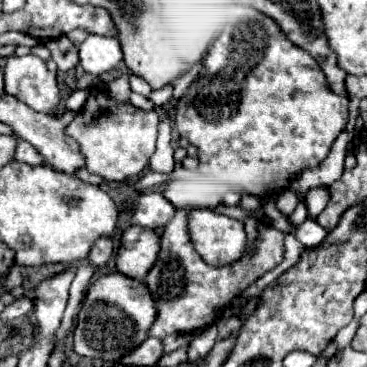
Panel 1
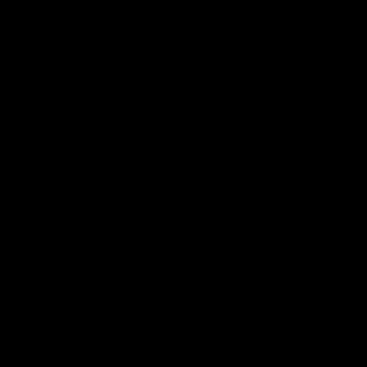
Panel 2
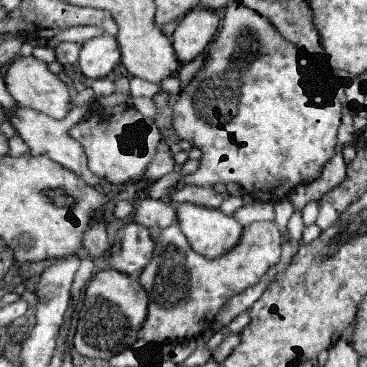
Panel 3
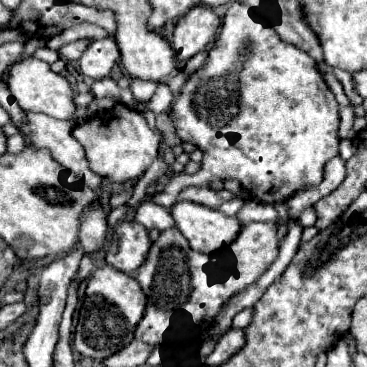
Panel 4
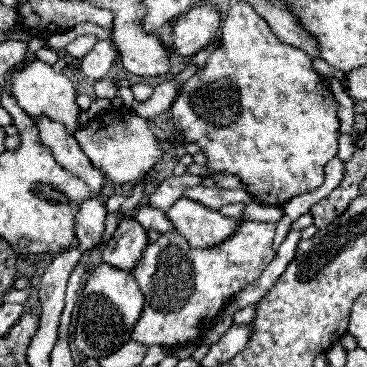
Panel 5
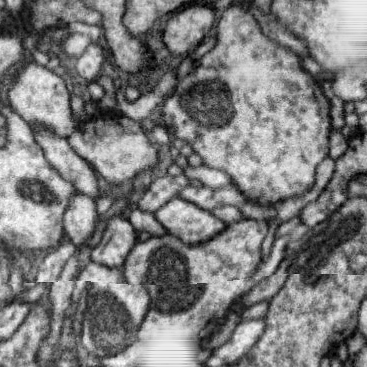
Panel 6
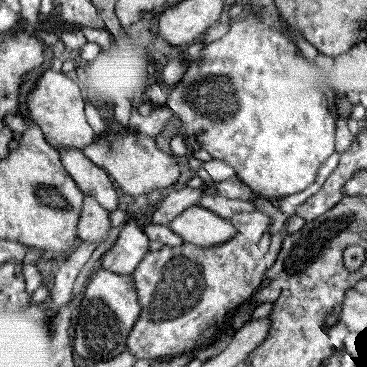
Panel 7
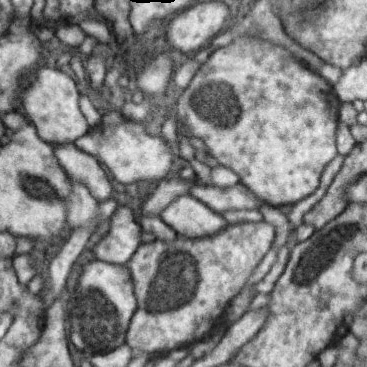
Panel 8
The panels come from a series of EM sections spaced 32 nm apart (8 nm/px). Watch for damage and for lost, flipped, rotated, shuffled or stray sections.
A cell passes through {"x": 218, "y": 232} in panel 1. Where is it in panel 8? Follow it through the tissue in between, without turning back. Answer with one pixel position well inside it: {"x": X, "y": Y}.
{"x": 189, "y": 218}

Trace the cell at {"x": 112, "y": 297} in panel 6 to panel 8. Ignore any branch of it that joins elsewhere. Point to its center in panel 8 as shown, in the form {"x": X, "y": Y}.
{"x": 102, "y": 306}

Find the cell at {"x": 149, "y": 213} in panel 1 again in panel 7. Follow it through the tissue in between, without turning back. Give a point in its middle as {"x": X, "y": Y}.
{"x": 157, "y": 233}

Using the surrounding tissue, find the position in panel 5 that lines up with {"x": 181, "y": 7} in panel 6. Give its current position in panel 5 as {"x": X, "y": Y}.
{"x": 189, "y": 7}

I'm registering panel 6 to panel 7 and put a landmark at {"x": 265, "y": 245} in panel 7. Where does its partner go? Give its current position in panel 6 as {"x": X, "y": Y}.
{"x": 265, "y": 255}

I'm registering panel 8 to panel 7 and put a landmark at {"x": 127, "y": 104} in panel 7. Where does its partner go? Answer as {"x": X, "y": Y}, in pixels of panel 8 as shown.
{"x": 122, "y": 92}

